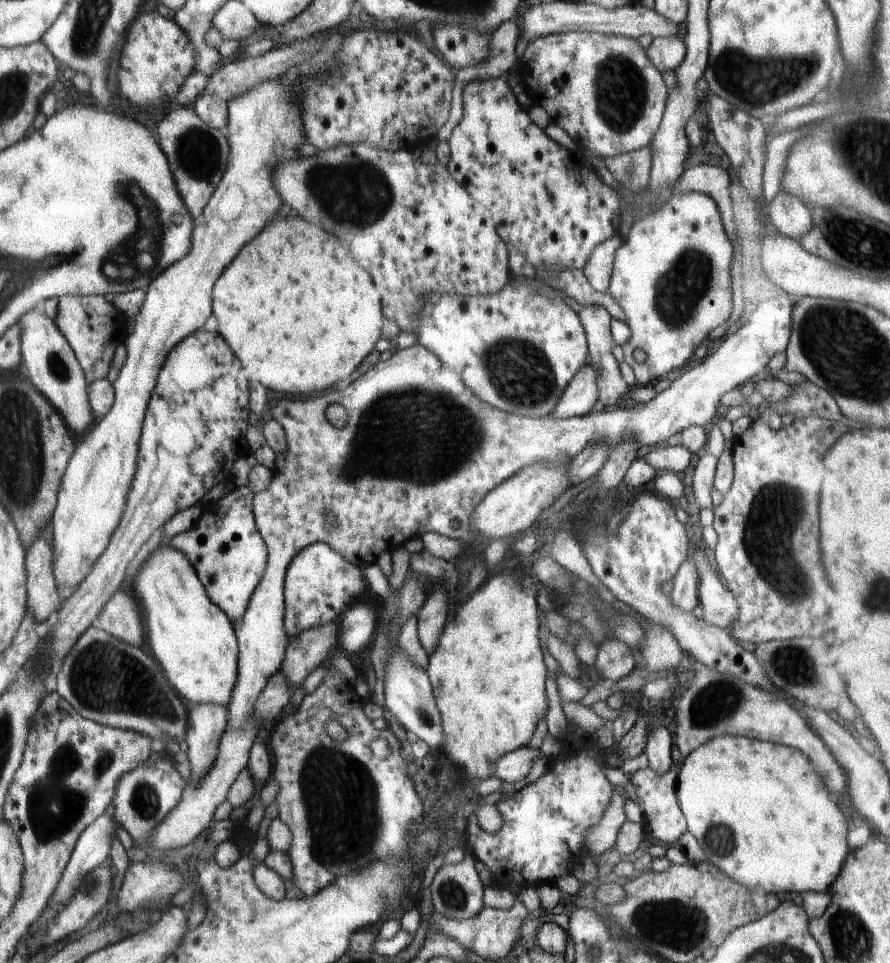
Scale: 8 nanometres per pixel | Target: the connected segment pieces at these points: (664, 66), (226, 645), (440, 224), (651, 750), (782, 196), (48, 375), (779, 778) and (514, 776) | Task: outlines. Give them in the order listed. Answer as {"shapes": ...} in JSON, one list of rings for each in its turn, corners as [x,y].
{"shapes":[[[[660,36],[652,40],[648,46],[648,58],[656,66],[656,70],[672,70],[682,64],[686,54],[684,42],[677,36]]],[[[164,542],[148,556],[140,574],[135,579],[129,579],[127,586],[141,607],[150,650],[164,668],[172,687],[190,704],[216,704],[227,708],[232,700],[232,690],[239,681],[239,638],[226,618],[227,614],[210,600],[188,558]]],[[[360,144],[360,146],[336,146],[336,148],[328,148],[328,150],[318,150],[318,152],[310,156],[301,156],[296,160],[286,160],[280,168],[280,176],[274,174],[275,190],[279,192],[280,198],[290,206],[293,214],[297,214],[307,222],[314,223],[317,226],[323,227],[324,230],[330,232],[332,236],[340,239],[342,243],[350,236],[356,236],[358,230],[366,230],[368,226],[372,226],[378,220],[394,220],[392,226],[388,226],[392,232],[390,236],[386,236],[386,248],[382,248],[382,280],[376,280],[376,286],[380,286],[380,290],[384,290],[384,314],[388,314],[388,320],[394,320],[398,324],[398,328],[402,332],[414,333],[420,322],[420,308],[422,304],[426,304],[428,296],[432,294],[462,294],[462,296],[492,296],[498,294],[504,289],[508,283],[508,252],[506,252],[506,243],[500,242],[498,228],[492,219],[491,212],[486,210],[484,206],[476,203],[476,200],[468,194],[467,188],[462,188],[458,182],[450,174],[448,168],[439,161],[436,164],[426,164],[420,160],[418,152],[410,150],[386,150],[382,146],[374,146],[370,148],[368,144]]],[[[658,724],[656,728],[648,726],[648,742],[644,753],[650,762],[650,768],[656,770],[656,774],[666,774],[673,764],[672,738],[670,731]]],[[[781,191],[776,198],[766,204],[766,218],[784,236],[799,240],[812,228],[811,212],[799,197]]],[[[42,306],[24,314],[18,326],[22,330],[21,358],[28,369],[25,377],[50,400],[56,410],[60,410],[60,414],[64,414],[64,422],[68,422],[68,428],[74,434],[85,434],[95,418],[91,414],[90,387],[71,344],[64,338],[58,324],[46,315]]],[[[720,735],[712,741],[706,742],[699,749],[695,749],[685,759],[680,770],[676,798],[680,802],[680,807],[683,808],[684,818],[687,818],[688,831],[694,835],[700,848],[704,851],[707,863],[714,864],[733,882],[738,882],[738,884],[742,884],[742,886],[746,886],[746,888],[750,888],[754,892],[766,892],[776,895],[778,892],[802,894],[804,892],[829,891],[836,878],[838,878],[844,860],[846,860],[846,856],[850,852],[848,842],[846,842],[850,822],[840,812],[835,797],[824,788],[824,784],[820,780],[820,774],[814,768],[814,764],[808,758],[804,758],[802,752],[769,741],[748,739],[739,735]]],[[[521,747],[520,750],[508,752],[494,765],[493,777],[500,785],[513,786],[516,782],[522,784],[524,780],[527,780],[532,764],[541,756],[539,750],[529,747]]]]}

